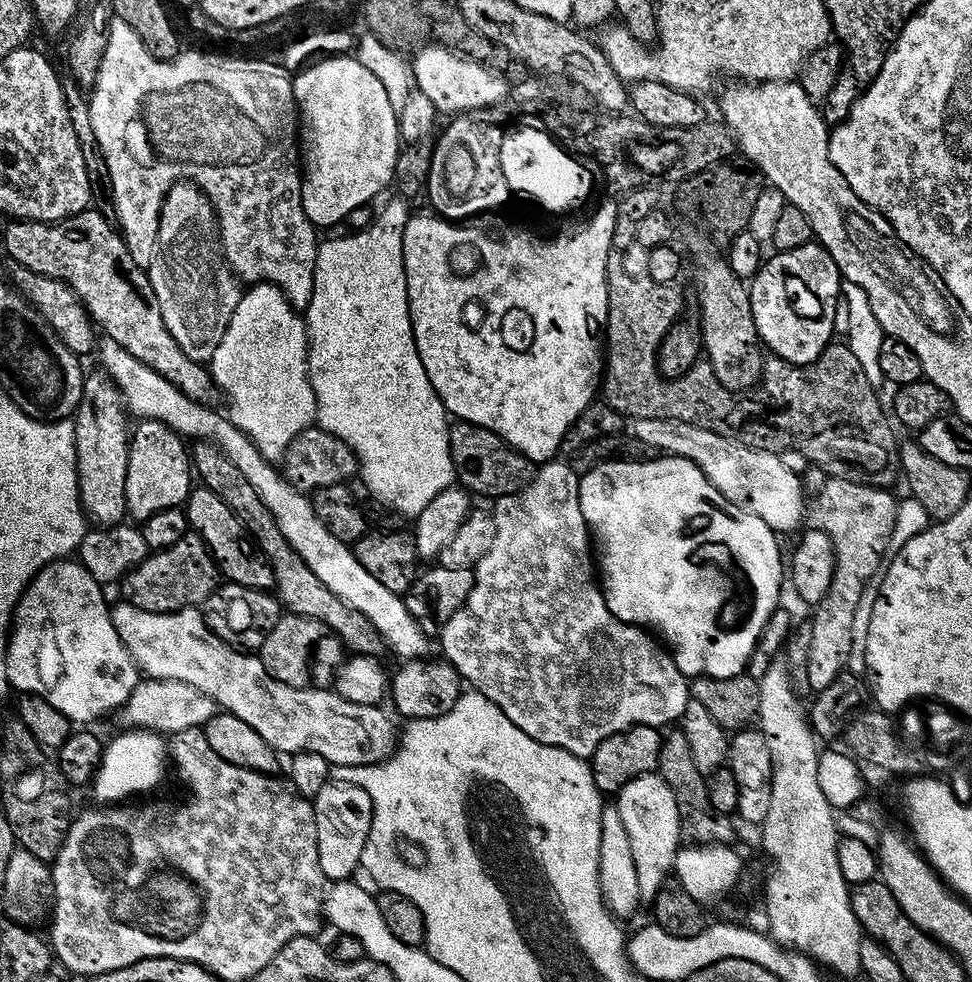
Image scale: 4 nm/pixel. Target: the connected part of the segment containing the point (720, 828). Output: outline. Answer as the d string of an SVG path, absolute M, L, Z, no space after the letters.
M676 730L663 737L662 750L659 752L657 764L658 774L666 781L674 793L674 800L678 805L680 818L681 839L690 844L713 843L731 845L736 834L733 820L727 813L714 810L707 798L704 775L694 764L691 757L690 746L687 745L686 736L682 730Z

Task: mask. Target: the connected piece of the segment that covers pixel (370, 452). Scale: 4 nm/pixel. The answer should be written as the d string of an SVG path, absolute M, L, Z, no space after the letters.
M392 200L379 209L378 219L368 228L319 241L306 323L308 377L316 395L315 423L354 450L359 475L381 505L415 518L442 490L453 487L454 469L448 449L450 420L426 378L410 322L404 273L404 228L409 219L407 202Z

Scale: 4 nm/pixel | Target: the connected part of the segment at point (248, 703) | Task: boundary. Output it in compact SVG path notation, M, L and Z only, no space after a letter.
M123 602L113 603L110 608L114 630L118 630L118 638L126 646L128 653L134 658L137 668L145 677L154 680L177 680L186 682L211 700L225 712L232 712L246 726L250 726L277 753L295 754L297 752L313 752L322 754L329 765L337 764L378 764L388 759L396 751L398 728L380 706L358 706L358 702L346 702L335 690L328 688L295 688L278 682L264 669L259 655L225 644L206 626L203 611L195 607L179 608L176 612L151 612L138 610L138 606Z

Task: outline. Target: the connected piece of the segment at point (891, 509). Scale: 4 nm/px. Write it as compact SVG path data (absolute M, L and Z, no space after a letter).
M829 476L823 481L825 484L816 492L816 520L815 527L821 528L834 542L834 579L830 581L830 590L826 590L826 598L815 605L816 612L810 617L812 625L812 649L808 659L808 677L810 689L818 693L834 678L838 678L841 672L848 667L848 659L851 654L851 627L854 621L854 610L858 607L864 588L870 583L882 562L883 552L894 533L897 497L892 497L887 487L875 484L859 484L848 480L845 476Z

